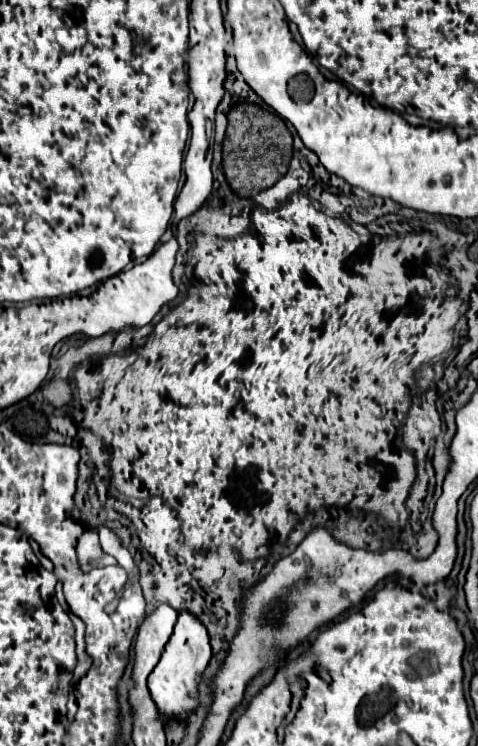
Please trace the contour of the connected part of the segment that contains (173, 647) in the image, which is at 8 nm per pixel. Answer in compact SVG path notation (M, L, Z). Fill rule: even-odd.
M186 610L180 612L174 632L162 652L162 658L148 676L148 690L152 694L152 700L158 708L158 716L164 726L168 726L172 720L188 720L190 714L196 712L198 678L208 668L210 658L212 658L212 648L204 624L196 620L190 612Z

